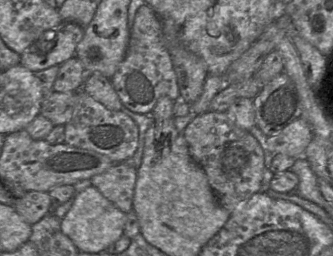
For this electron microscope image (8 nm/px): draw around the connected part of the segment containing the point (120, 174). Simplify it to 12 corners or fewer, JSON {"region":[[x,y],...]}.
{"region":[[116,163],[91,186],[119,210],[133,209],[137,169]]}

